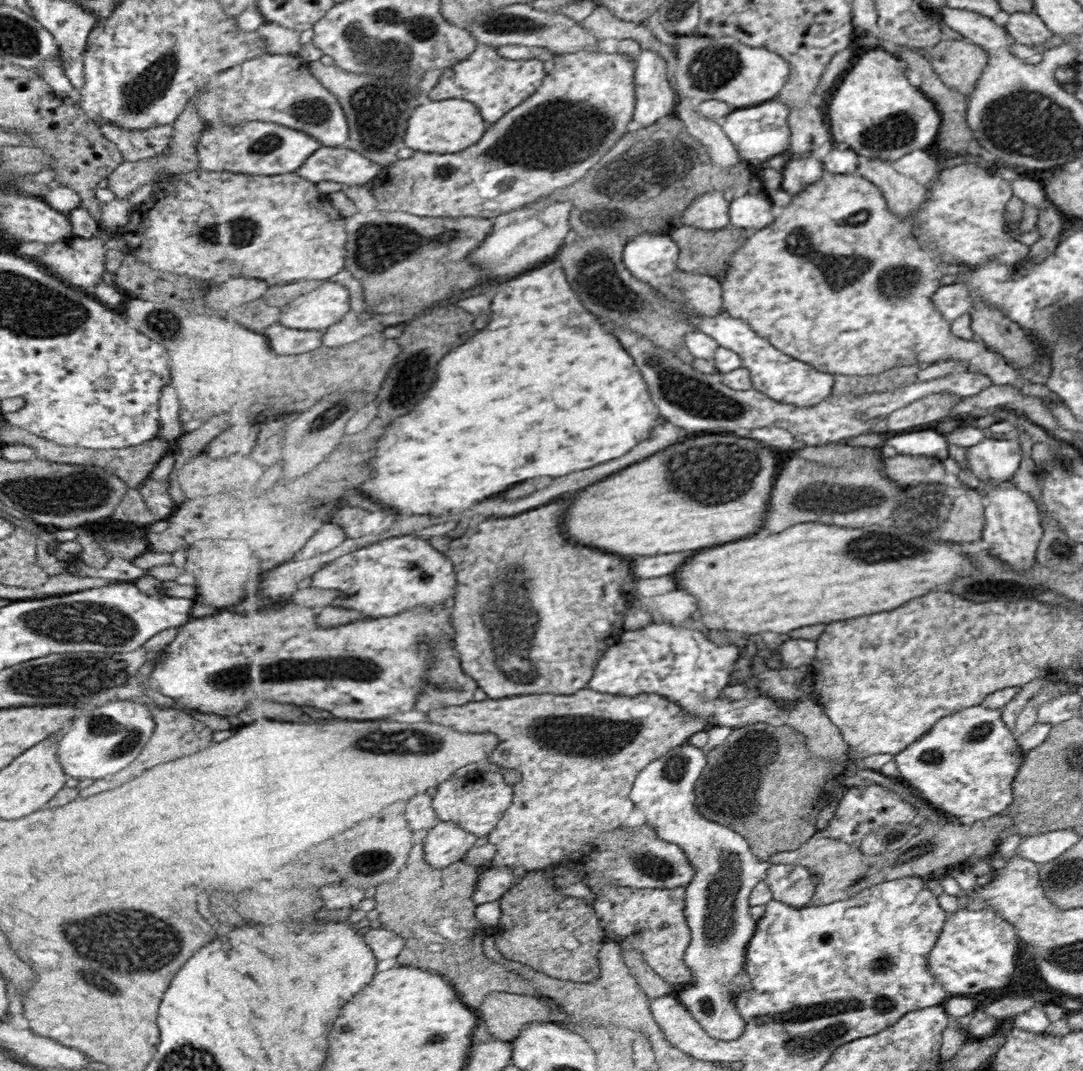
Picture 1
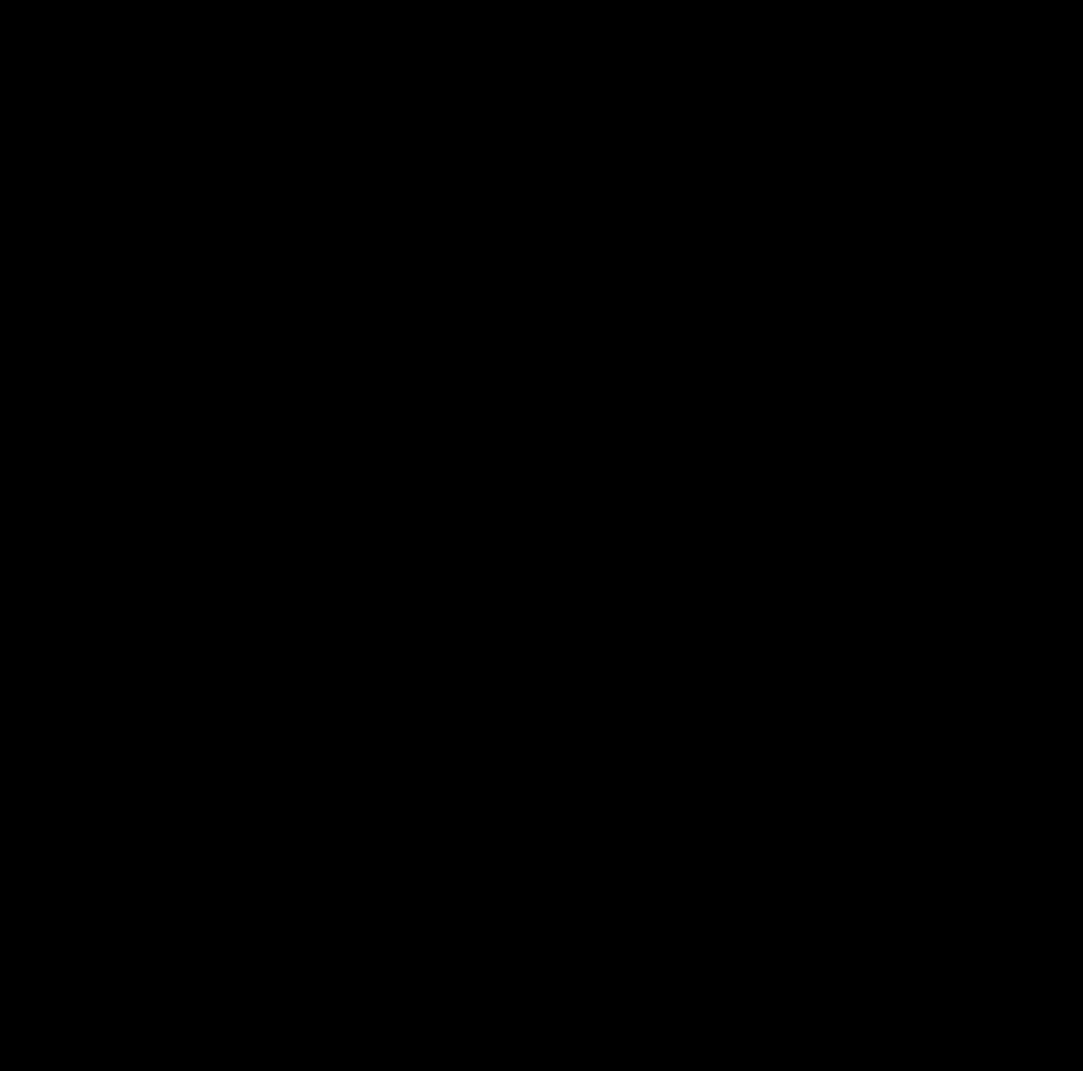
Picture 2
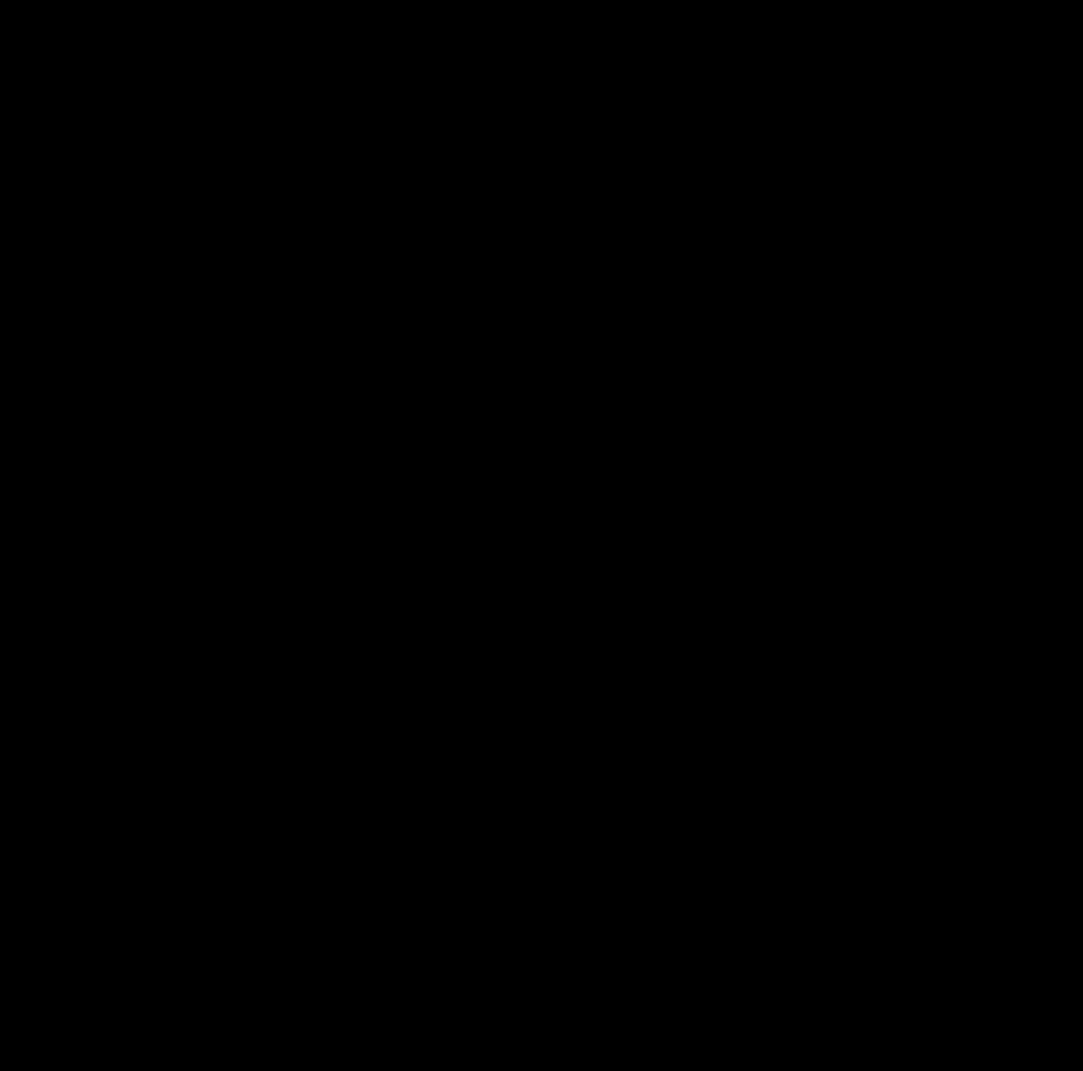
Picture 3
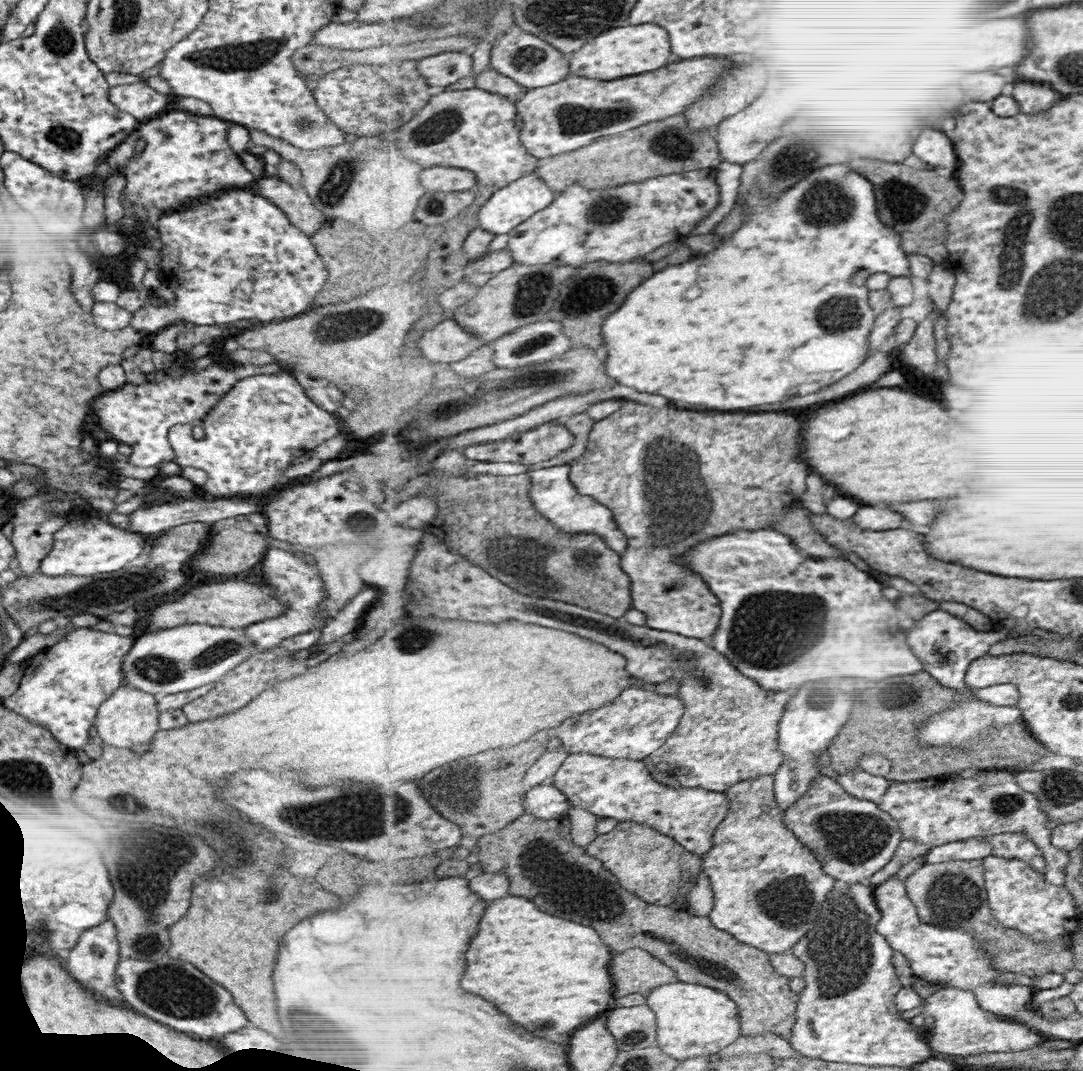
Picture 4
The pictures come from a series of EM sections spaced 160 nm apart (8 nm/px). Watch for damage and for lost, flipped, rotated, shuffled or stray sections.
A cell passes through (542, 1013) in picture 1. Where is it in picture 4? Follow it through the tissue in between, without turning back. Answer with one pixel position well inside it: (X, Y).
(636, 972)

